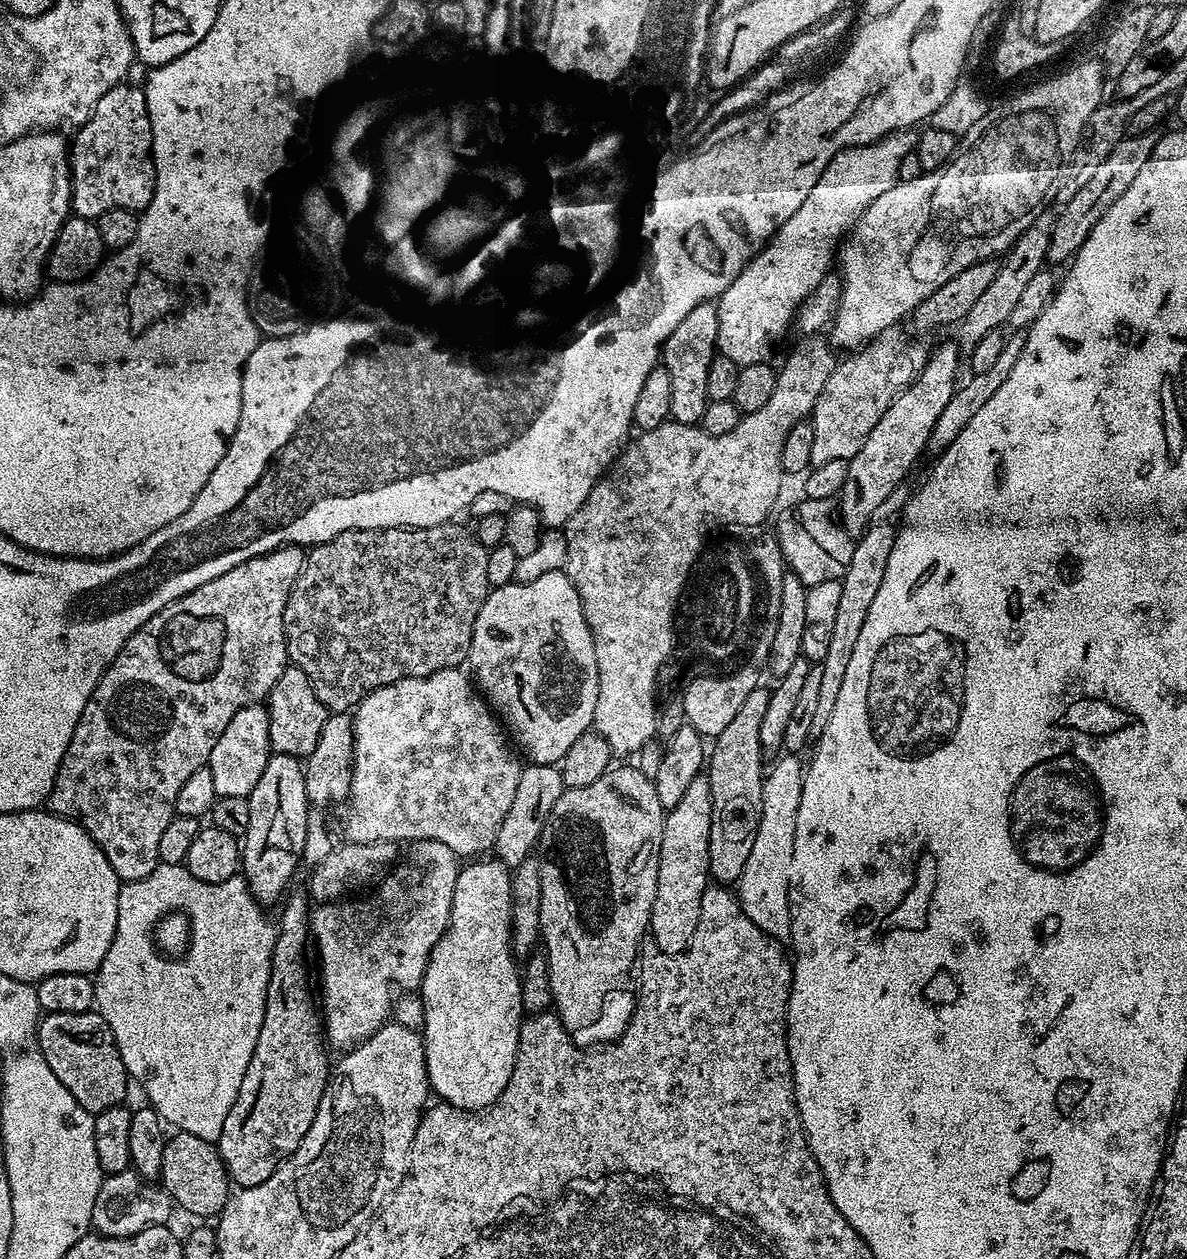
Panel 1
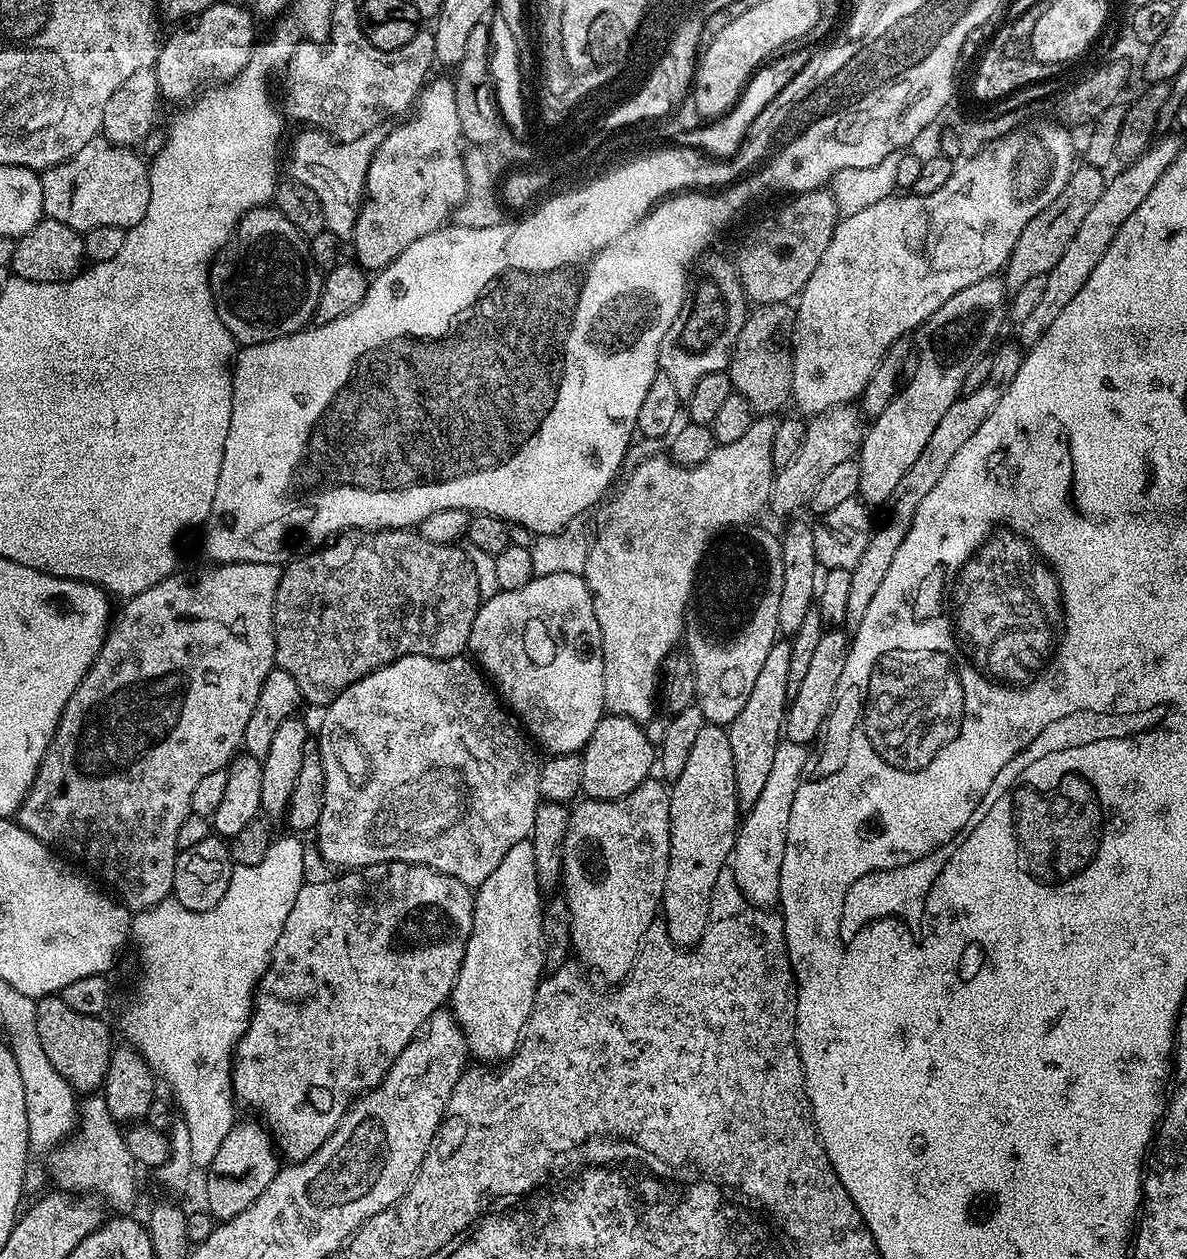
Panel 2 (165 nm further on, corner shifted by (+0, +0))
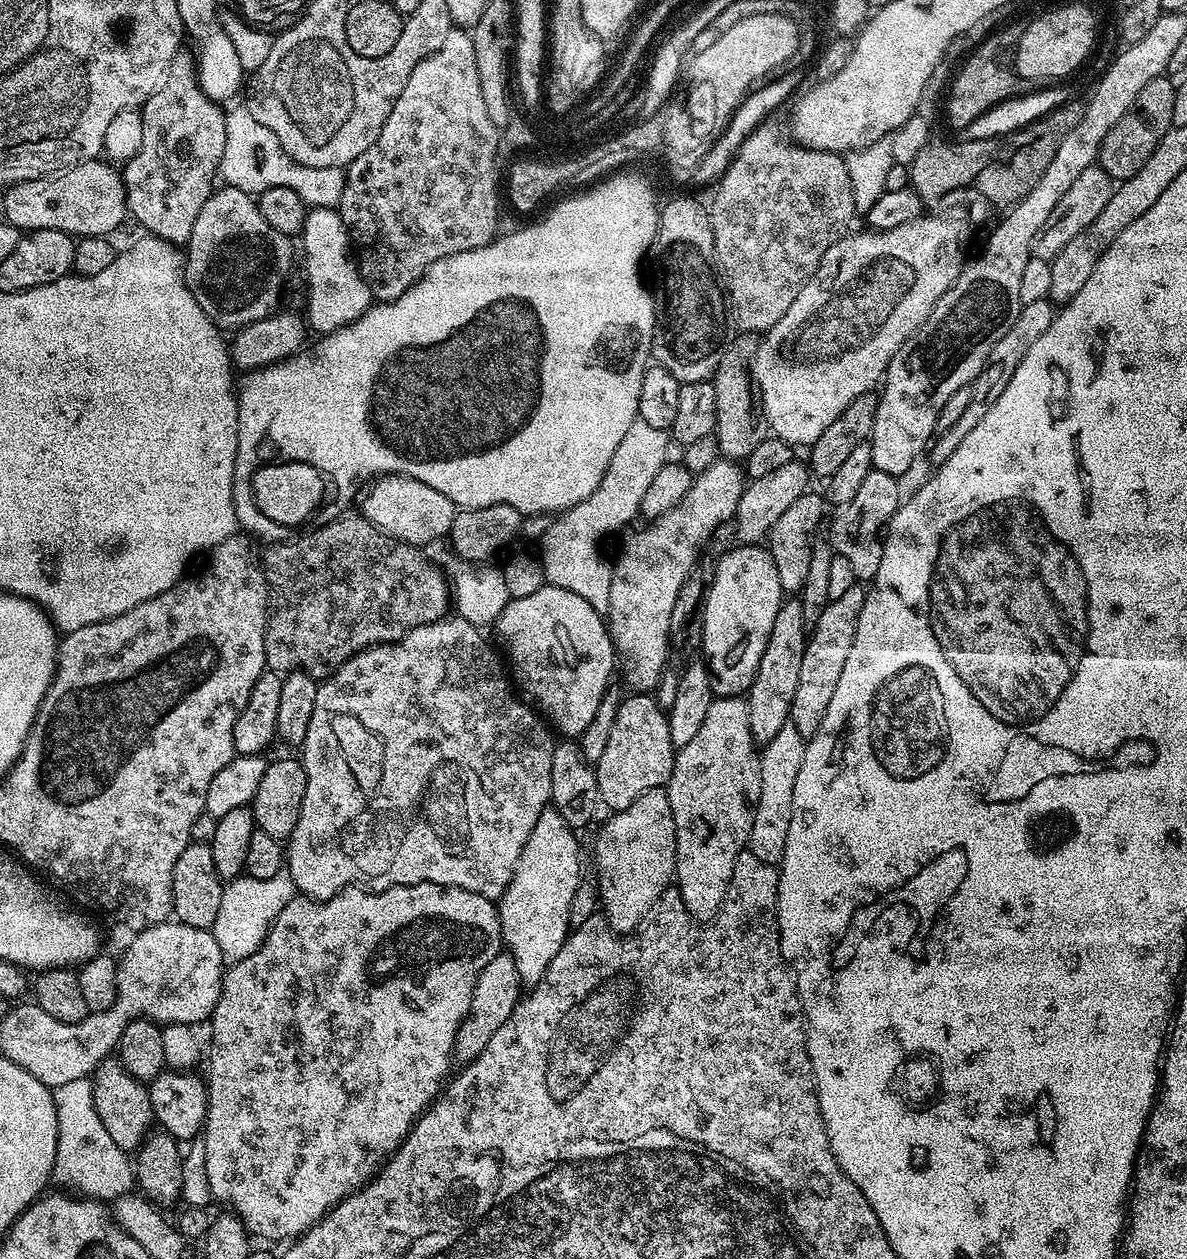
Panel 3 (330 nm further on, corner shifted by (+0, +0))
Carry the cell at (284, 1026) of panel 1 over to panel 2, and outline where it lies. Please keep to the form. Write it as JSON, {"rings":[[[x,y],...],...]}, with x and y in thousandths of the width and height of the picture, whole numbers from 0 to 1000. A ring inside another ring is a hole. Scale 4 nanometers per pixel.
{"rings":[[[215,889],[205,890],[196,893],[194,901],[187,904],[187,910],[184,910],[184,917],[180,917],[180,923],[174,932],[175,941],[172,944],[175,949],[174,959],[185,971],[195,969],[204,964],[204,961],[211,959],[217,948],[221,948],[221,945],[227,942],[234,930],[234,913],[228,899]]]}

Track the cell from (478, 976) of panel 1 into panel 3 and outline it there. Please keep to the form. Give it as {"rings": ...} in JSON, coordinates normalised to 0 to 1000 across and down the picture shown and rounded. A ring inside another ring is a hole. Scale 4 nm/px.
{"rings":[[[458,642],[436,681],[433,697],[420,716],[421,745],[433,763],[439,782],[447,783],[456,778],[480,739],[479,730],[484,724],[484,707],[487,707],[490,698],[485,664],[468,642]]]}

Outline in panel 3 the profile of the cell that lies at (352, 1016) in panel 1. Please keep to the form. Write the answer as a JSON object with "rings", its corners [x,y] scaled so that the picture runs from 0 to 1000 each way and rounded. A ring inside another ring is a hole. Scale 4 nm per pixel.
{"rings":[[[332,702],[329,705],[322,705],[319,707],[311,707],[307,704],[289,705],[287,708],[279,712],[277,715],[263,715],[259,712],[247,711],[239,722],[236,724],[232,732],[226,736],[221,751],[217,751],[217,755],[214,755],[214,758],[198,763],[190,771],[187,786],[184,793],[184,799],[180,799],[177,808],[177,814],[179,813],[179,830],[174,832],[174,842],[175,839],[175,851],[174,851],[175,884],[172,889],[170,905],[172,913],[174,913],[174,936],[177,939],[179,954],[184,955],[186,953],[187,956],[193,956],[195,959],[193,960],[198,965],[201,966],[202,970],[206,971],[206,975],[209,976],[213,983],[220,982],[222,985],[239,985],[238,986],[243,986],[247,983],[255,982],[259,976],[269,972],[297,945],[306,944],[311,935],[314,933],[313,917],[324,917],[324,920],[329,919],[330,916],[340,909],[341,902],[346,899],[347,894],[350,892],[355,884],[363,878],[364,875],[367,873],[369,868],[372,867],[372,862],[375,860],[374,854],[377,853],[377,847],[382,845],[384,822],[386,821],[388,813],[393,809],[396,802],[397,790],[399,790],[403,775],[409,766],[422,756],[423,747],[421,745],[420,720],[415,716],[409,714],[406,710],[397,708],[396,707],[377,705],[375,702]]]}

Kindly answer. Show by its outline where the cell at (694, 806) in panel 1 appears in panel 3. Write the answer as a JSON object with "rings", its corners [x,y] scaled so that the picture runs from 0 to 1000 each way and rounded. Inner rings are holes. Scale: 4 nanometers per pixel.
{"rings":[[[603,553],[601,555],[588,583],[571,595],[561,628],[570,660],[569,705],[575,710],[577,725],[586,730],[584,732],[599,732],[610,718],[622,678],[630,674],[635,647],[642,631],[639,592],[632,583],[632,564],[627,553]]]}

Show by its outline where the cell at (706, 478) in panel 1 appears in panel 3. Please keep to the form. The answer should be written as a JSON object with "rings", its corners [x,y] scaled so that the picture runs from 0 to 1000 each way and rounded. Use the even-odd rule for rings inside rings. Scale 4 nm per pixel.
{"rings":[[[604,364],[599,370],[591,376],[589,376],[584,380],[581,389],[578,392],[578,396],[575,396],[575,399],[571,399],[571,402],[568,402],[561,408],[552,411],[543,419],[539,419],[537,423],[530,422],[529,427],[526,429],[526,433],[522,435],[522,442],[518,442],[516,450],[516,461],[514,462],[514,481],[511,487],[511,495],[512,497],[512,503],[516,504],[516,512],[519,515],[519,519],[523,528],[529,527],[526,531],[526,540],[530,543],[532,549],[536,551],[546,551],[552,547],[553,542],[556,541],[556,537],[561,532],[559,527],[564,524],[564,515],[563,514],[563,504],[564,504],[564,488],[568,485],[568,475],[571,475],[571,469],[575,469],[575,462],[578,462],[578,459],[581,456],[581,453],[586,451],[588,446],[591,444],[593,434],[596,432],[596,428],[606,421],[607,416],[610,416],[618,412],[620,409],[620,403],[623,398],[623,393],[627,391],[627,385],[628,384],[628,376],[623,368],[618,367],[612,364]]]}

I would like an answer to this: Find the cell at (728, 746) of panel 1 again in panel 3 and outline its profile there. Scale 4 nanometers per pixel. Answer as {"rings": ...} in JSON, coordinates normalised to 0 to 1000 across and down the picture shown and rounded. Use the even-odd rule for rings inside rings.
{"rings":[[[664,475],[660,477],[652,490],[652,497],[649,500],[649,507],[645,507],[645,516],[642,516],[642,526],[639,526],[639,532],[635,535],[634,543],[630,546],[628,555],[632,564],[632,583],[636,586],[638,592],[643,593],[659,580],[659,577],[665,574],[669,558],[669,547],[672,546],[672,535],[676,530],[676,519],[679,516],[682,496],[677,492],[676,478],[673,475]]]}

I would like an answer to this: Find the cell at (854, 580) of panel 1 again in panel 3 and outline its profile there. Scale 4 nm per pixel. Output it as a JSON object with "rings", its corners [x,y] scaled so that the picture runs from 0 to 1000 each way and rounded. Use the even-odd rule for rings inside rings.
{"rings":[[[884,237],[860,241],[858,253],[854,253],[854,259],[851,259],[851,262],[848,262],[848,265],[844,265],[844,268],[841,268],[841,272],[837,272],[837,278],[834,278],[827,294],[819,303],[817,322],[814,322],[810,332],[807,332],[807,335],[804,335],[804,338],[800,338],[800,342],[791,344],[784,350],[783,362],[785,359],[786,369],[795,369],[797,364],[800,364],[800,361],[804,361],[804,357],[807,357],[807,354],[810,354],[810,348],[814,348],[814,345],[817,345],[817,342],[821,342],[821,338],[824,338],[824,335],[827,335],[827,332],[831,332],[831,326],[834,326],[834,322],[837,322],[837,319],[841,319],[841,316],[844,314],[844,310],[848,310],[854,294],[858,294],[861,284],[864,284],[864,278],[868,278],[868,275],[871,275],[871,272],[874,272],[874,268],[878,268],[878,265],[881,265],[881,261],[885,260],[885,256],[890,252],[890,249],[890,245]]]}

